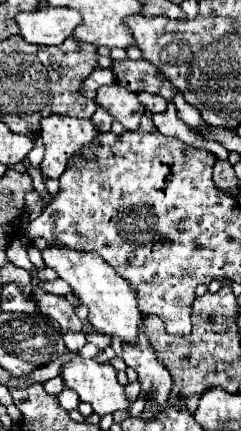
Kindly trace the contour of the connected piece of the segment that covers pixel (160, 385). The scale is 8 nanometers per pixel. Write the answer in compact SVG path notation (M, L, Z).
M140 322L138 340L134 344L122 342L122 360L126 362L128 368L134 368L138 372L138 382L142 384L142 392L148 394L154 388L152 402L164 404L168 400L172 388L172 376L158 360L154 348L150 346L150 340L144 332L144 322Z

